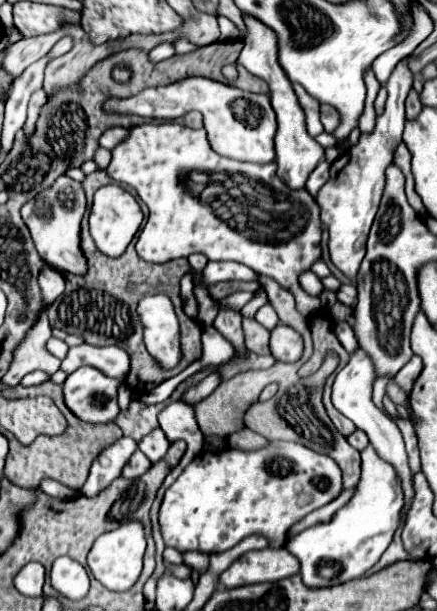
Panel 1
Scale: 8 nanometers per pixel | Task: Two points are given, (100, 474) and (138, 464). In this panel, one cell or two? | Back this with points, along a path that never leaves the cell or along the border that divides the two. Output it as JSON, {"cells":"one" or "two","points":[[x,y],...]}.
{"cells":"two","points":[[122,476],[122,470],[125,468],[127,461],[129,461],[129,459],[133,456],[133,453],[135,453],[135,451],[138,448]]}

